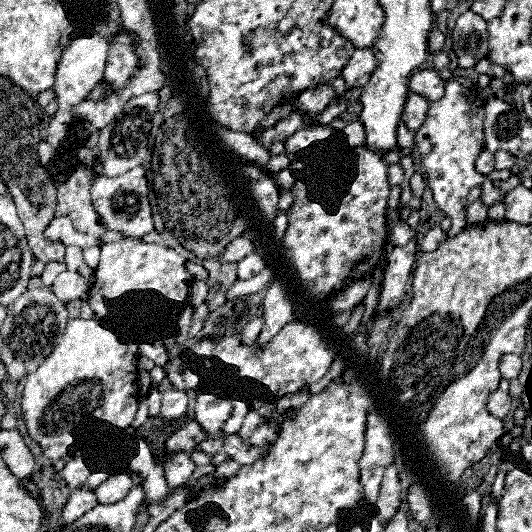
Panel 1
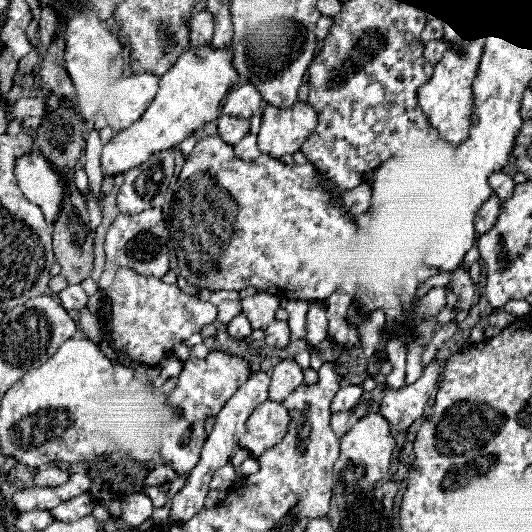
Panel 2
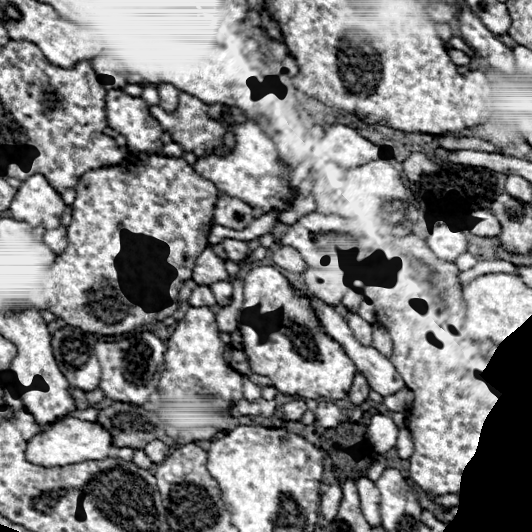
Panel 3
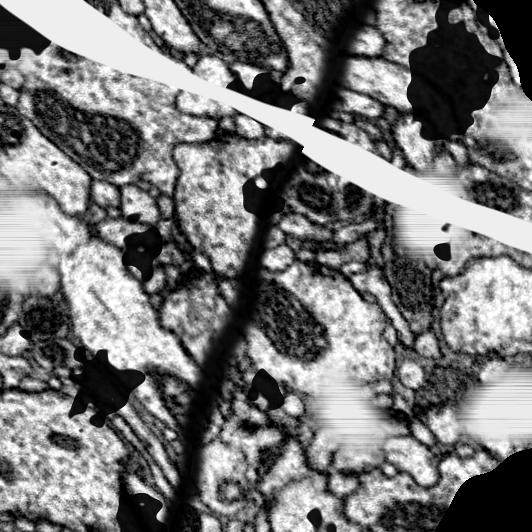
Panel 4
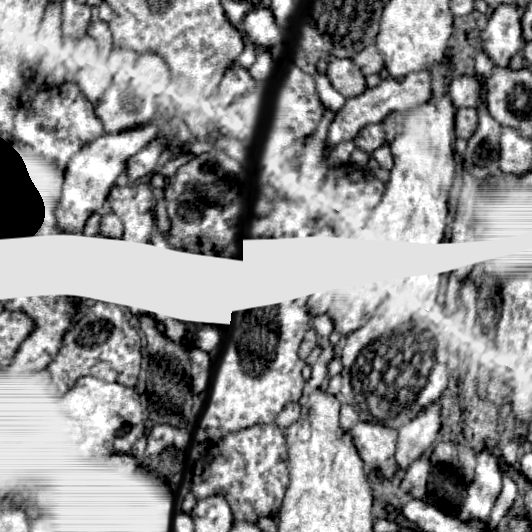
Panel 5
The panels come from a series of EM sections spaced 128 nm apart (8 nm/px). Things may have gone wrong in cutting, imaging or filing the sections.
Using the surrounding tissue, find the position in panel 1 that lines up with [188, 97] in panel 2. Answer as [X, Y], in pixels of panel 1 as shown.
[141, 54]

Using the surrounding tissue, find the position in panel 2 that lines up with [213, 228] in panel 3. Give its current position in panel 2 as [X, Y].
[293, 300]

